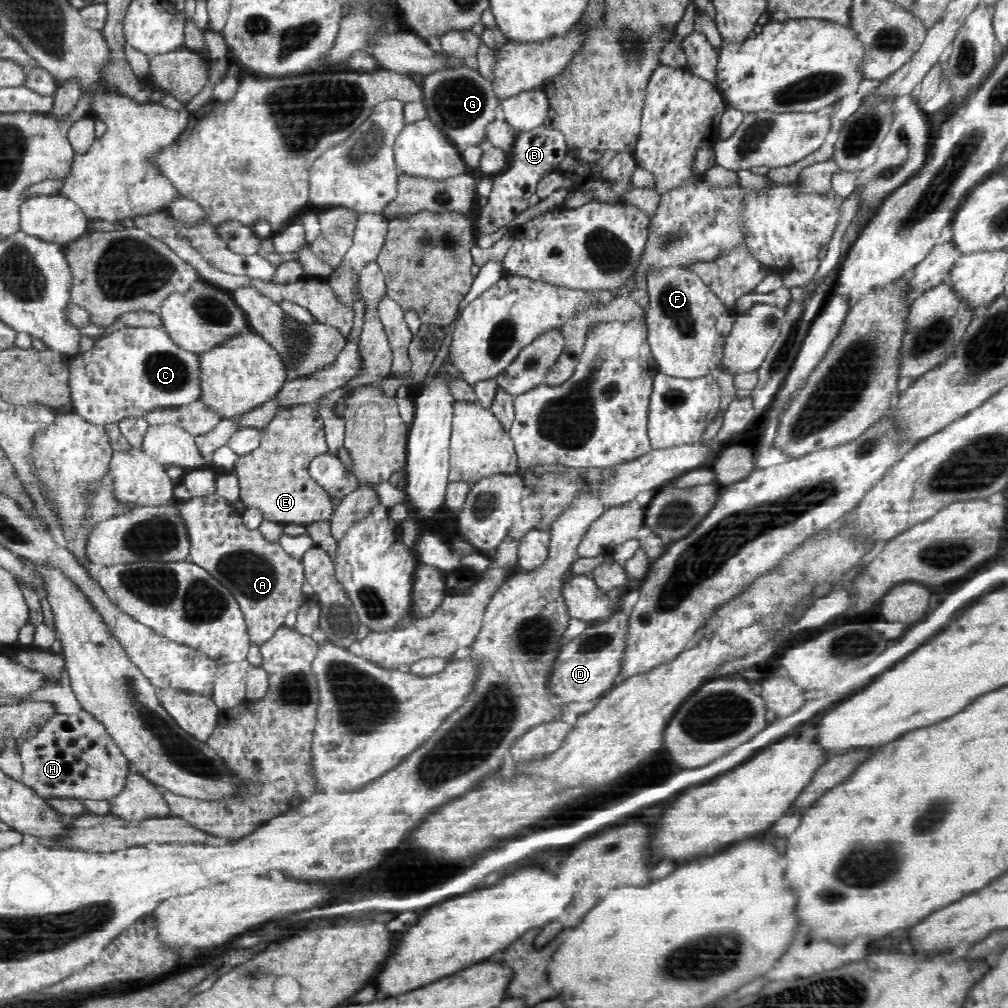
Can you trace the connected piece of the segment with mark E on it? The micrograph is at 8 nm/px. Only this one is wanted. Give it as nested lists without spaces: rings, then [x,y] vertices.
[[[306,403],[280,410],[272,422],[261,430],[261,443],[256,451],[239,458],[234,467],[240,484],[241,501],[246,508],[258,508],[264,518],[273,523],[299,524],[308,527],[312,522],[328,520],[333,512],[330,495],[311,477],[310,465],[321,455],[328,454],[324,433],[324,422],[317,409],[318,403]]]

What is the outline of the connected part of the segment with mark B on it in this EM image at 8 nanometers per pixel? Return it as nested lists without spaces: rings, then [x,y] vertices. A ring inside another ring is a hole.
[[[547,124],[528,132],[520,132],[516,137],[512,150],[508,152],[507,166],[498,175],[492,177],[493,186],[488,203],[477,209],[476,220],[474,220],[477,234],[492,234],[506,224],[510,224],[522,210],[527,209],[530,196],[536,194],[538,182],[550,172],[557,171],[558,164],[568,152],[564,133]]]

